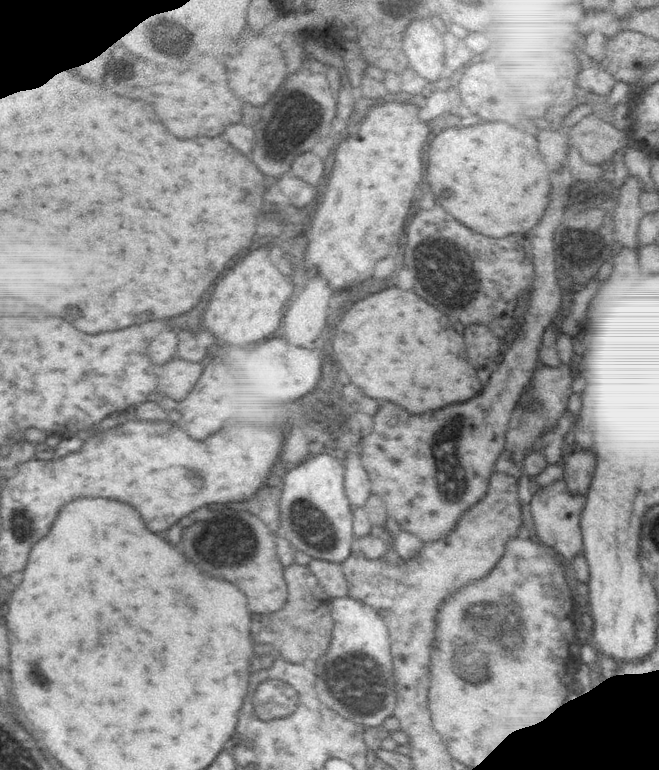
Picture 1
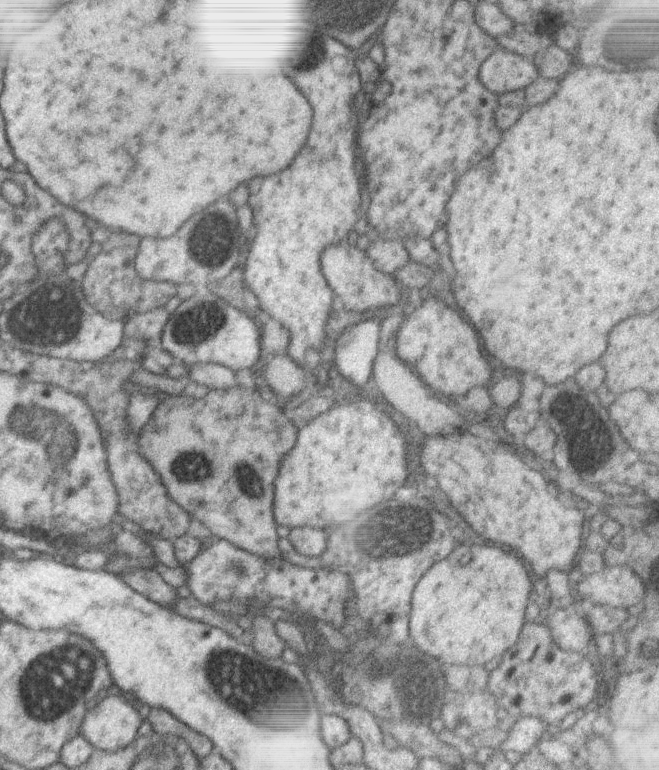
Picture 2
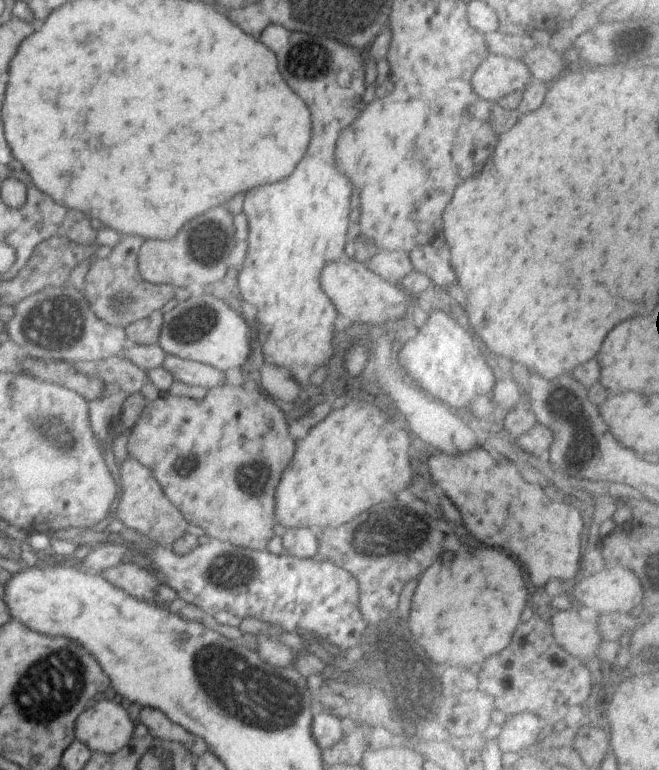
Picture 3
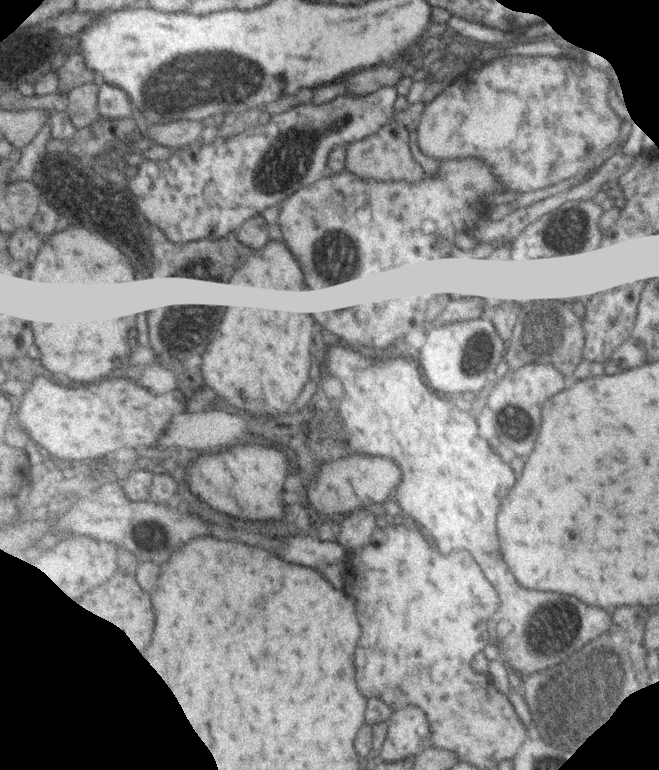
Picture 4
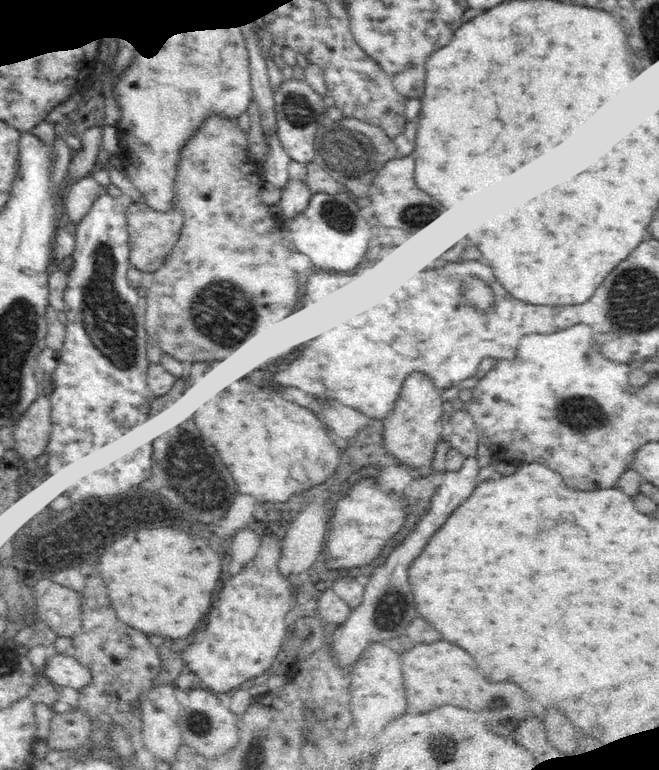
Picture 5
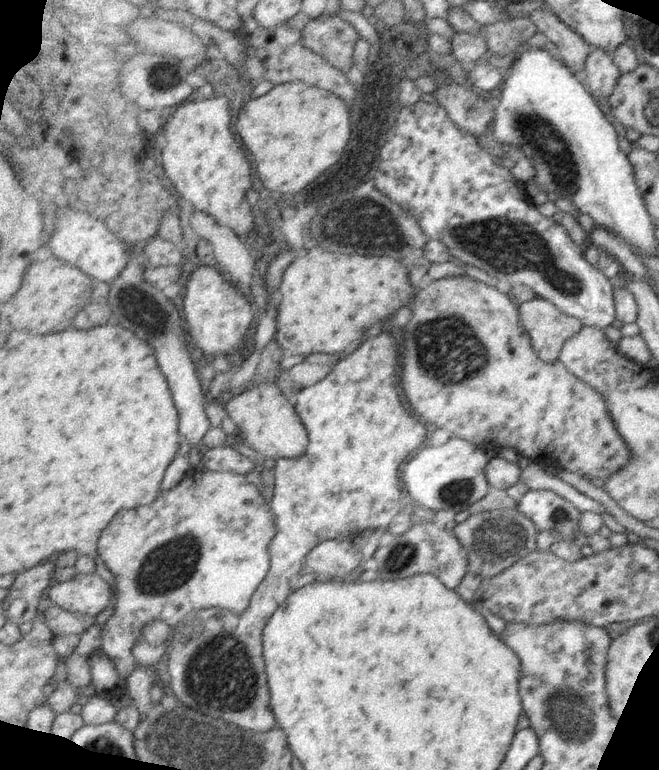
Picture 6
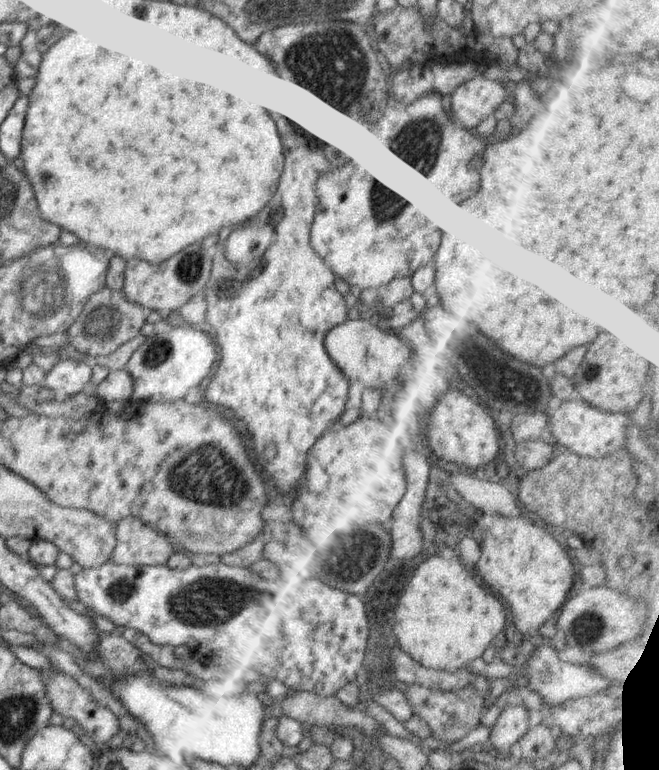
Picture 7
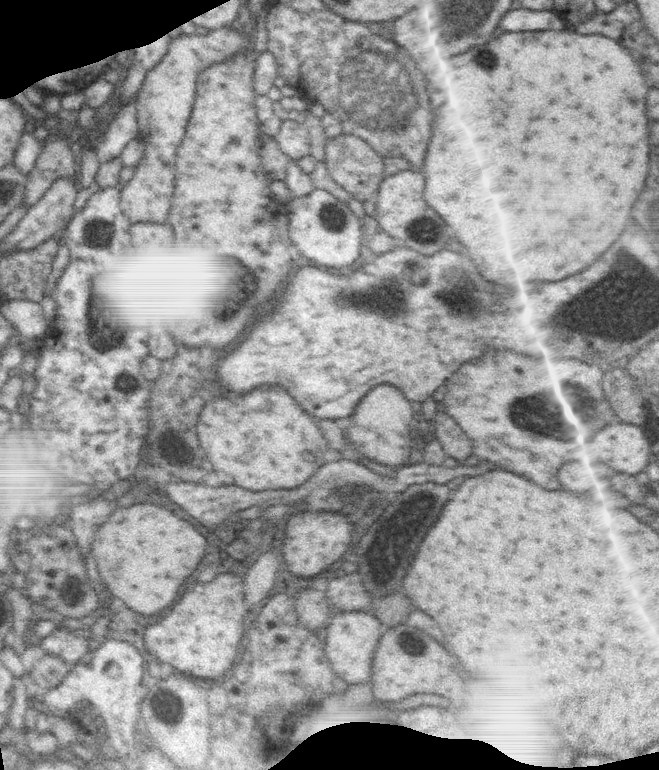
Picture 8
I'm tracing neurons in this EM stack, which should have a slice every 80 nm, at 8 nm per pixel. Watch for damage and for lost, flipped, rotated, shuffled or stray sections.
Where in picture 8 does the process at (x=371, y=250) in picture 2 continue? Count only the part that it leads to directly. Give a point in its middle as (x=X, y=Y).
(x=455, y=446)

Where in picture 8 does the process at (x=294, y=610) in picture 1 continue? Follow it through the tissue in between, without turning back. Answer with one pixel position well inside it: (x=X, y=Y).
(x=350, y=163)

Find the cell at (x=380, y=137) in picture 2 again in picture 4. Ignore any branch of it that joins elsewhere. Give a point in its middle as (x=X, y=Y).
(x=423, y=616)

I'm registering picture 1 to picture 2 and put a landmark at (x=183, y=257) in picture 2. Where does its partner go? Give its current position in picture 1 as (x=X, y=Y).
(x=257, y=566)

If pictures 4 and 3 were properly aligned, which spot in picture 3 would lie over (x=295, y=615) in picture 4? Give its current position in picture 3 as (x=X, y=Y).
(x=493, y=249)

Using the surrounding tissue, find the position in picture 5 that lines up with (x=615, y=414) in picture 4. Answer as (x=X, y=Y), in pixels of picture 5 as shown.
(x=461, y=125)

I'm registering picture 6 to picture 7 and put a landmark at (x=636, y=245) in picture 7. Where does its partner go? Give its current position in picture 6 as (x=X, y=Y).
(x=7, y=389)

